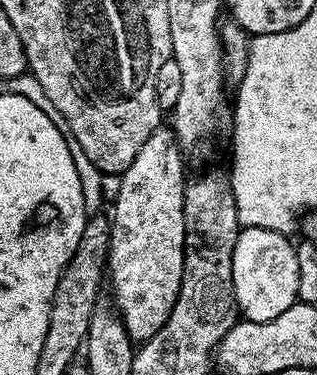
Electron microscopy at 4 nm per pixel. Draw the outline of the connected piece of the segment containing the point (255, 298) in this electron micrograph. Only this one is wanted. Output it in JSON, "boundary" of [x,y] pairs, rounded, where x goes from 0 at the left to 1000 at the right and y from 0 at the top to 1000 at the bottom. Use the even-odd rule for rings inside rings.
{"boundary":[[[767,603],[748,627],[744,659],[735,661],[732,685],[732,733],[735,733],[735,771],[738,792],[748,800],[754,832],[760,843],[782,856],[795,859],[845,859],[849,851],[871,851],[883,837],[893,837],[909,819],[937,811],[940,776],[943,776],[943,685],[937,661],[927,648],[912,645],[915,637],[890,621],[845,616],[842,608],[782,608]]]}

